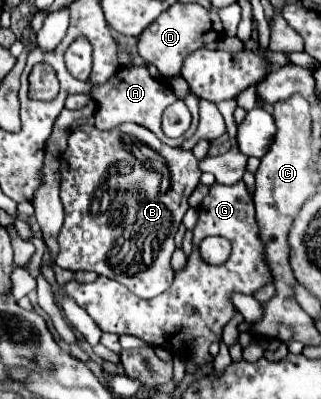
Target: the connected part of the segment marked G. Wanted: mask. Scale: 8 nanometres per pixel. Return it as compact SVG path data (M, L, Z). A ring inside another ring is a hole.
M244 182L234 186L212 184L210 194L200 206L200 218L194 228L194 250L186 268L176 274L170 290L151 300L144 300L126 290L126 286L112 284L110 278L98 276L90 284L72 280L66 284L66 292L94 318L102 332L130 334L142 338L148 344L174 352L188 352L194 346L194 354L188 356L186 364L186 370L192 372L196 366L212 360L208 346L220 340L224 324L234 314L230 292L252 294L256 288L272 280L270 270L262 260L262 248L264 246L258 238L258 226L254 220L254 204L246 192ZM208 236L222 236L232 242L232 254L226 264L212 266L202 260L200 242Z

